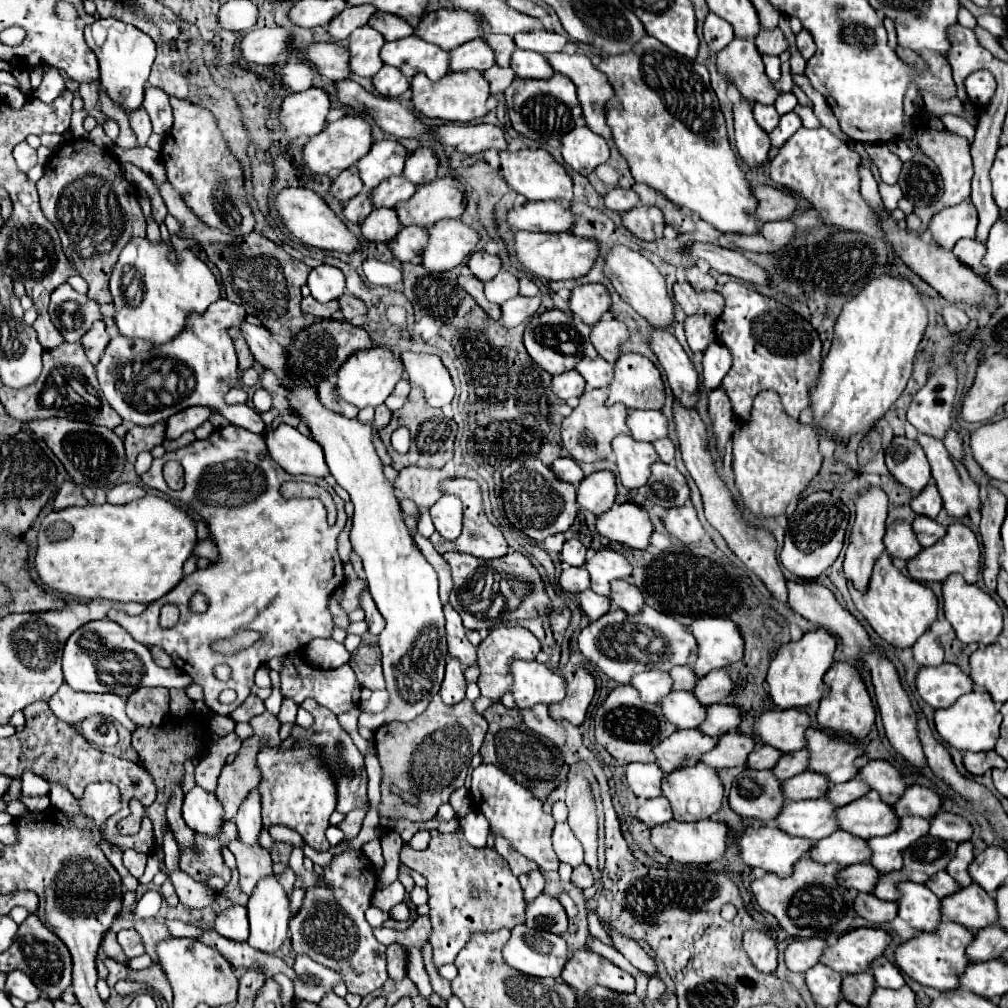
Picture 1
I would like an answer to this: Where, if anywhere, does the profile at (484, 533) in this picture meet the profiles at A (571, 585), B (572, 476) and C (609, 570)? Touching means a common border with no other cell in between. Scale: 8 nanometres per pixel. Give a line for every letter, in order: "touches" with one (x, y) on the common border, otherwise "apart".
A: apart
B: apart
C: apart

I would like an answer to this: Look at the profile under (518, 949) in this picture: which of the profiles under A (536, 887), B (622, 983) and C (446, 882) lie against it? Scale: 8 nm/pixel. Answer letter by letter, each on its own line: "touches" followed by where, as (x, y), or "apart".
A: apart
B: touches (563, 966)
C: touches (516, 925)

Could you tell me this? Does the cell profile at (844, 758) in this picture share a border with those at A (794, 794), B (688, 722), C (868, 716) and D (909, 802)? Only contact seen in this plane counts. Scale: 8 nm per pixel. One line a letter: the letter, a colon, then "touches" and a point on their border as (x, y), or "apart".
A: touches (820, 774)
B: apart
C: touches (840, 736)
D: apart

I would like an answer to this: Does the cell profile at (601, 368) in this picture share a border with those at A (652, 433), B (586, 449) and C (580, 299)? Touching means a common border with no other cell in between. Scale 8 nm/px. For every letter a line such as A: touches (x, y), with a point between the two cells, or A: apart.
A: apart
B: touches (597, 387)
C: apart

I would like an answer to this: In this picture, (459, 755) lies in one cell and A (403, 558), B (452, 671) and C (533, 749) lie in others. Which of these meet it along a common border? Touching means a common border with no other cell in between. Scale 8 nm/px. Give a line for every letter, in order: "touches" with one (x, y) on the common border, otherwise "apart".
A: touches (409, 720)
B: touches (449, 704)
C: touches (486, 731)

